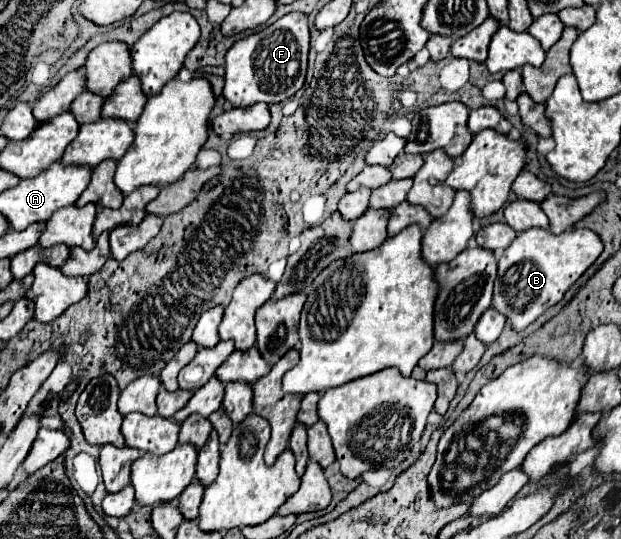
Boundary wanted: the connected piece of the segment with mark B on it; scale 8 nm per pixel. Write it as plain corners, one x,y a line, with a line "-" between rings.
545,228
519,232
499,258
493,308
503,312
515,330
527,328
549,306
563,298
567,288
599,258
601,252
603,242
589,228
573,228
563,234
553,234

